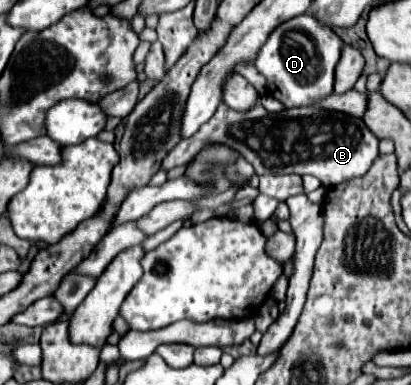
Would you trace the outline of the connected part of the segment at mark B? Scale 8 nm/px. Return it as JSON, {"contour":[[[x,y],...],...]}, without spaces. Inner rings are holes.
{"contour":[[[221,103],[215,115],[193,137],[181,139],[169,151],[161,163],[161,169],[169,171],[173,167],[187,165],[205,143],[225,143],[237,149],[255,167],[257,175],[313,175],[325,187],[333,187],[353,177],[365,175],[379,155],[379,139],[369,131],[363,119],[353,115],[319,107],[297,107],[283,109],[281,117],[243,117],[241,111],[233,111],[229,105]],[[269,127],[271,133],[267,133]]]}

